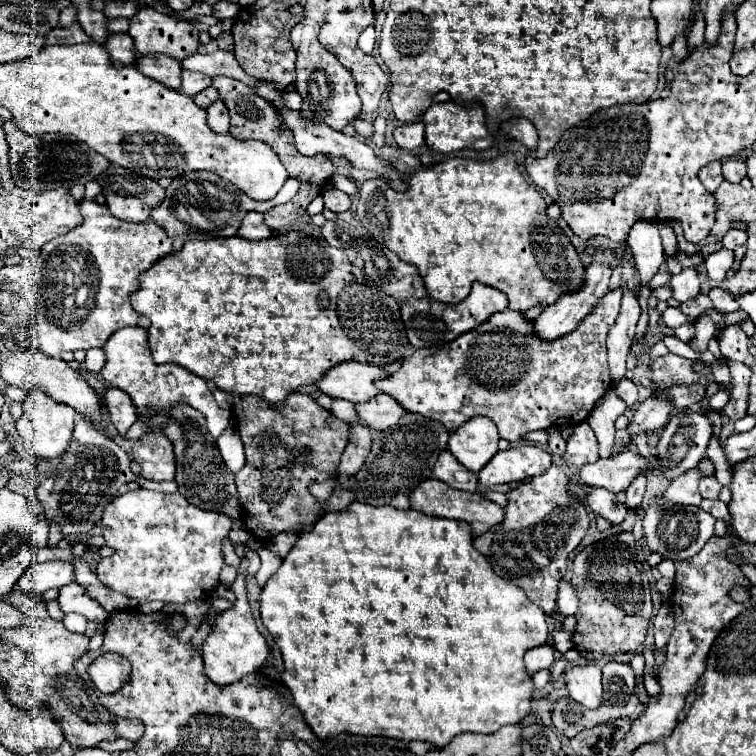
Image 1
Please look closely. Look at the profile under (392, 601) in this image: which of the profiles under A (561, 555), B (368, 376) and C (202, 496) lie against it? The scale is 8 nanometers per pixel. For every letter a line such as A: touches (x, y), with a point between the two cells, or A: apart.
A: touches (505, 579)
B: apart
C: apart

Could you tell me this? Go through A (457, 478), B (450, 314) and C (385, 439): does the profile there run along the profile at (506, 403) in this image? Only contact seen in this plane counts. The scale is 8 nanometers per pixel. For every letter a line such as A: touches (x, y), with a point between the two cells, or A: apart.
A: apart
B: touches (461, 334)
C: touches (430, 418)

